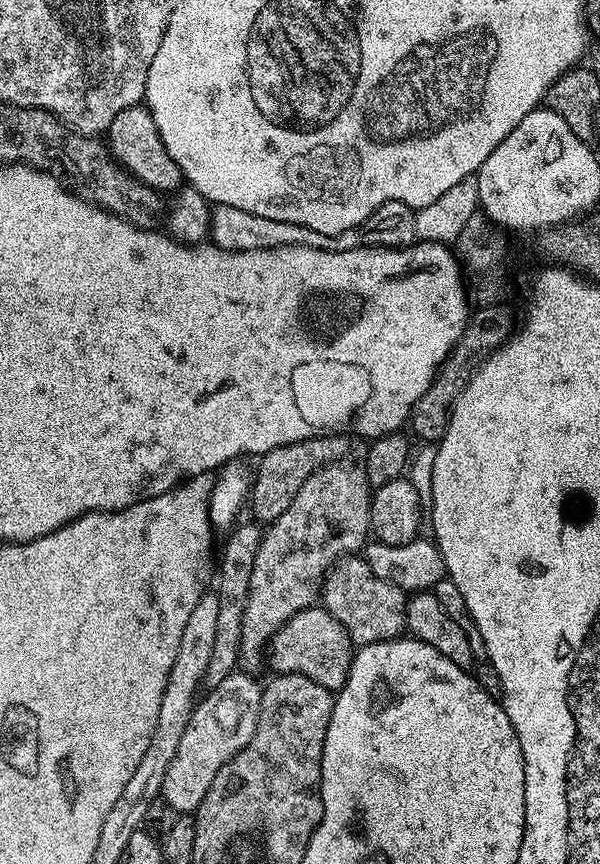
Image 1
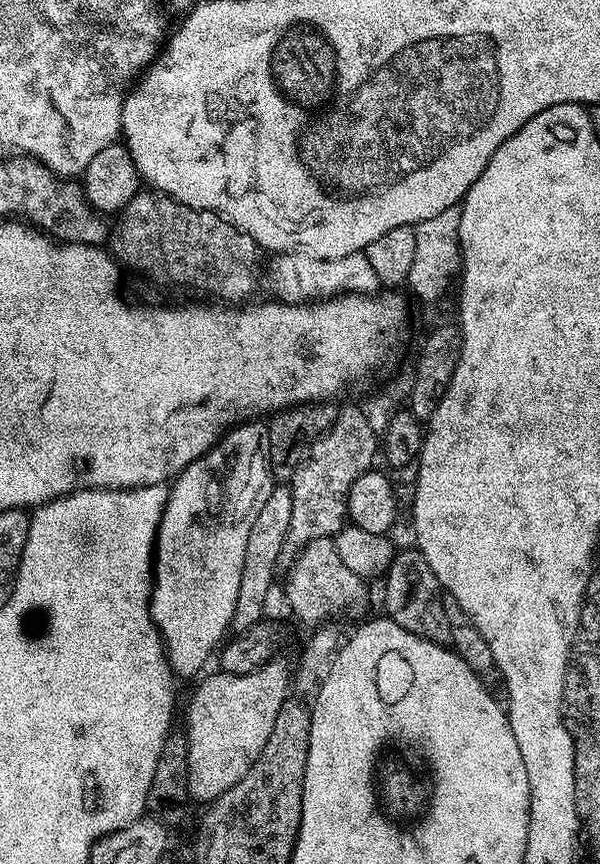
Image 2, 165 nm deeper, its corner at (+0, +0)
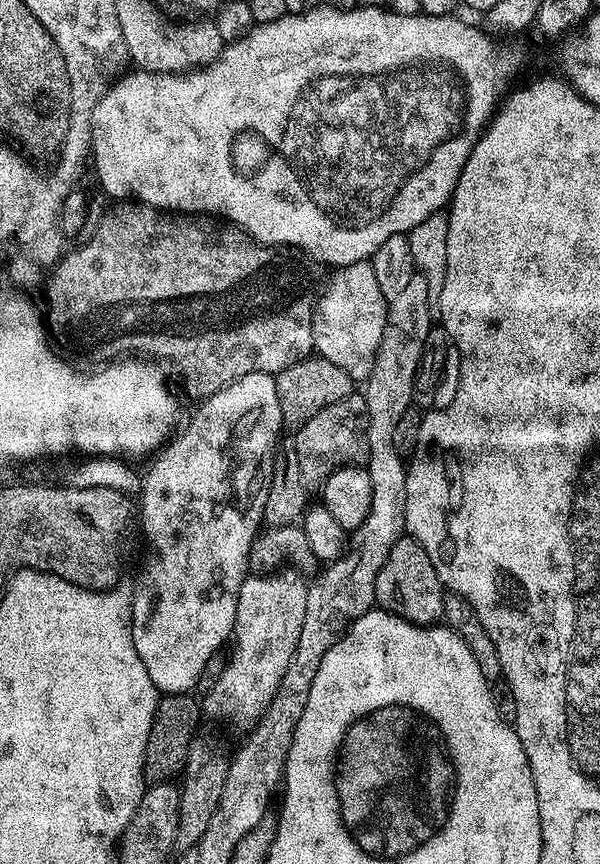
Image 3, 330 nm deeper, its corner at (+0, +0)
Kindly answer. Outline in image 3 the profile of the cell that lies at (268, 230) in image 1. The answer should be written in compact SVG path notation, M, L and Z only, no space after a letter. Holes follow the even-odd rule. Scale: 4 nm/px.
M371 263L348 264L333 273L332 281L314 304L312 347L315 355L346 370L354 382L363 382L368 379L370 370L374 370L374 358L388 317L388 301L378 287Z

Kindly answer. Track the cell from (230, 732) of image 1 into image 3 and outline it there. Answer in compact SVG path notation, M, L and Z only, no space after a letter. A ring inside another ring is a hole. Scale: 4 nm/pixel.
M290 570L281 571L279 574L252 574L242 582L232 630L236 645L232 648L232 656L230 652L227 657L220 675L211 681L208 708L206 704L207 715L209 712L214 719L221 720L224 724L233 724L236 728L244 728L243 730L251 729L259 721L260 716L270 706L274 694L278 694L282 674L286 674L286 666L290 666L290 658L294 658L298 634L302 634L302 622L306 619L307 593L305 577Z

